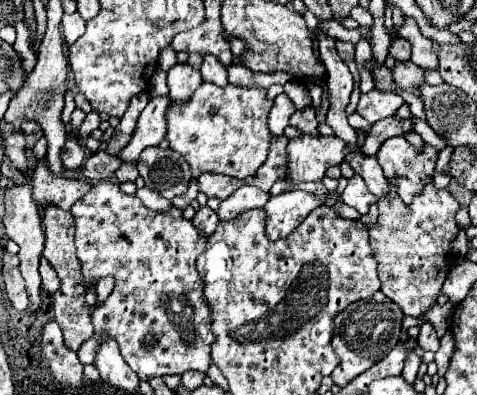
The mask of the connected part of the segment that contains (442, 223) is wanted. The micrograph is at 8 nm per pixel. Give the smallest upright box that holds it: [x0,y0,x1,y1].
[370,184,460,318]

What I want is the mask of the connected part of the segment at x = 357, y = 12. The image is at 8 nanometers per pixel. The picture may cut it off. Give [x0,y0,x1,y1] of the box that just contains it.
[352,6,374,28]

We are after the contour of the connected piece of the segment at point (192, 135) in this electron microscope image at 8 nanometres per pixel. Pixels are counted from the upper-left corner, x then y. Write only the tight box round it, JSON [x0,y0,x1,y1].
[166,82,272,180]

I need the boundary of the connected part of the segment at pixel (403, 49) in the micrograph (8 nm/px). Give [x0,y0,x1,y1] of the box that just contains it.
[390,36,410,60]

